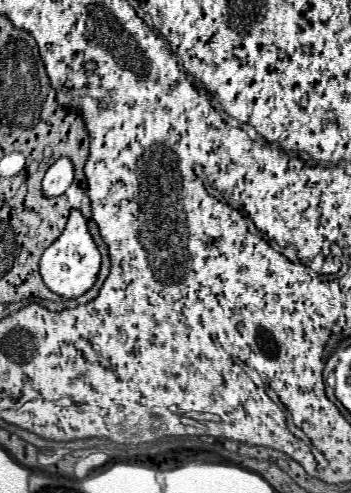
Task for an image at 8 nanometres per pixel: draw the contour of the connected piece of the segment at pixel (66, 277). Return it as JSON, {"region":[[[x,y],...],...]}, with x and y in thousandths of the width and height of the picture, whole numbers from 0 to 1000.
{"region":[[[199,426],[199,442],[182,471],[154,495],[131,503],[131,511],[114,523],[120,568],[148,592],[182,604],[222,604],[268,580],[279,552],[285,552],[285,511],[251,471],[245,442],[228,434],[228,426]]]}

